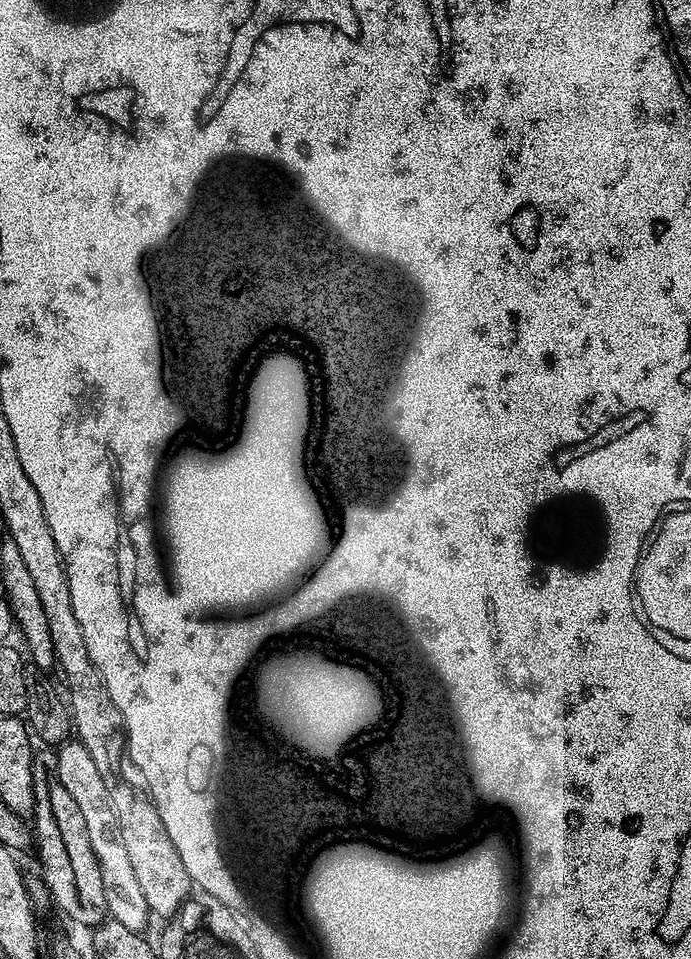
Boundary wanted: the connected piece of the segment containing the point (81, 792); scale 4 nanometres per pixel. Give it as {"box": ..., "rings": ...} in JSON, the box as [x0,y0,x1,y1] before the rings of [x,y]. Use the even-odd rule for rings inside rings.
{"box":[54,738,150,933],"rings":[[[68,738],[55,749],[54,761],[57,764],[58,779],[66,786],[80,807],[86,821],[86,831],[90,834],[90,846],[94,849],[94,858],[98,858],[98,866],[102,870],[102,890],[106,894],[106,906],[111,919],[122,922],[129,930],[143,933],[150,921],[150,913],[146,898],[142,895],[142,885],[134,875],[130,857],[126,854],[126,846],[122,846],[122,834],[116,817],[116,807],[112,804],[108,781],[98,774],[98,766],[94,766],[94,758],[90,758],[90,750],[82,746],[75,738]]]}

